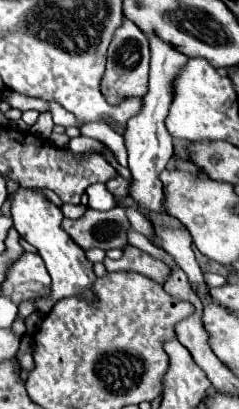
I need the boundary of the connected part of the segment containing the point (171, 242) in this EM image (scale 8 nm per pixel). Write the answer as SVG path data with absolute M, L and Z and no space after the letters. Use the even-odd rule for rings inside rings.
M153 228L153 230L155 234L159 234L161 248L167 250L181 266L181 270L189 276L191 288L195 290L197 284L205 282L203 272L191 250L191 234L187 234L187 230L173 230L173 228Z

